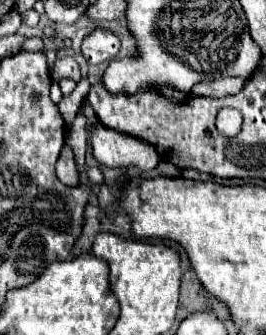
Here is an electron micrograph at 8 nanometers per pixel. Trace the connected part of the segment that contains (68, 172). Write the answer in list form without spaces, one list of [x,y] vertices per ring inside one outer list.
[[[65,144],[61,148],[61,154],[59,154],[59,160],[57,160],[57,176],[63,184],[67,186],[75,186],[79,184],[79,174],[77,174],[77,166],[75,166],[75,160],[73,160],[73,150]]]

